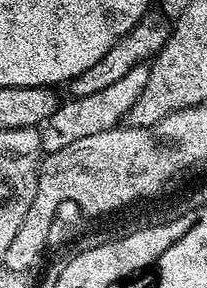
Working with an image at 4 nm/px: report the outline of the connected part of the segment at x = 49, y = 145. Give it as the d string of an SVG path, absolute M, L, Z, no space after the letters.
M138 63L118 79L111 87L103 87L103 91L95 91L95 95L74 97L60 102L53 115L40 126L41 148L46 154L57 152L63 147L71 147L79 139L88 139L90 135L99 135L99 131L113 131L128 118L131 107L143 95L143 87L147 87L149 65Z

